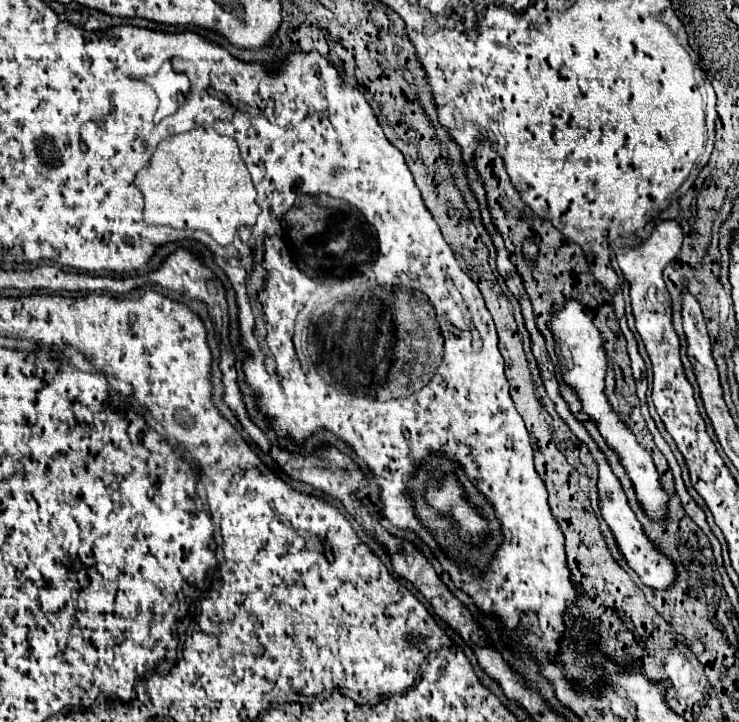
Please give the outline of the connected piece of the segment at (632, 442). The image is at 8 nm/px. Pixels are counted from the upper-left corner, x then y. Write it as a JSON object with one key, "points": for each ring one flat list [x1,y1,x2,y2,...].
{"points":[[570,301,554,315,552,331,556,335,556,353,562,359,564,381,570,383,576,389,578,397,582,399,584,413,588,413,590,419,596,421,598,429,604,435,604,439,608,441,608,445,618,453,626,473,630,475,630,479,634,483,634,489,636,489,636,495,638,495,638,503,644,507,648,517,654,519,654,521,664,519,664,503,668,501,668,497,666,497,664,489,658,483,656,467,654,467,650,455,636,443,636,437,632,435,632,431,612,411,612,407,610,407,610,403,608,403,608,399,604,395,606,357,604,357,604,349,602,349,602,341,600,341,598,329,592,325,592,321,584,313,582,305,578,305,576,301]]}

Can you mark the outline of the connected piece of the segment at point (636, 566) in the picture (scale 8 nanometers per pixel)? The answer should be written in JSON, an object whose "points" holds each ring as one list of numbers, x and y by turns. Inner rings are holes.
{"points":[[604,467,600,469,600,483,598,483,598,493,602,497,600,501,600,507,602,507,602,517,604,521,608,523,608,527,612,529,614,537,616,537,616,543,622,551,622,555,626,557,628,565,638,573,640,581,646,585,646,587,652,587,652,589,670,589,674,585,674,581,678,579,678,567,676,563,664,555,650,539,648,535,644,533,640,521,636,519,636,513,632,511,632,507,628,505,628,499,624,495,624,489,620,485,620,479,614,475,612,467]]}

